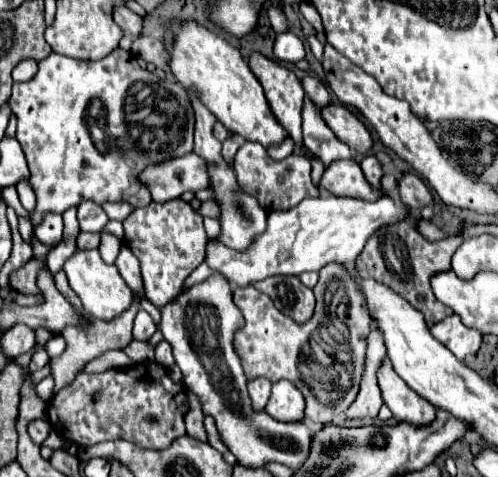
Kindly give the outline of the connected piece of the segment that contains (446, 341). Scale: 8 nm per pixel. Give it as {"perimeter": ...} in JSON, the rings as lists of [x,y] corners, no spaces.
{"perimeter":[[[450,315],[444,321],[432,325],[430,333],[442,345],[446,345],[454,353],[454,357],[460,361],[464,361],[468,355],[474,355],[482,343],[482,333],[476,329],[464,327],[460,317],[456,315]]]}

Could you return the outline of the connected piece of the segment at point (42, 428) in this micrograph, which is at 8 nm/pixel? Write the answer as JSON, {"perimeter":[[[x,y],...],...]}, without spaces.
{"perimeter":[[[30,421],[30,423],[28,423],[28,435],[30,435],[30,439],[32,439],[38,447],[46,441],[46,437],[48,437],[50,431],[52,431],[52,427],[50,427],[48,421]]]}

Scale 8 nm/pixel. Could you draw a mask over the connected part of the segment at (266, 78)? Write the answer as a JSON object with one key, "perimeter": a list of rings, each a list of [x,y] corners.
{"perimeter":[[[252,53],[248,61],[252,73],[264,87],[266,99],[270,103],[272,113],[288,129],[290,137],[302,147],[302,131],[300,131],[300,109],[304,99],[304,89],[296,75],[276,61],[264,57],[262,53]]]}

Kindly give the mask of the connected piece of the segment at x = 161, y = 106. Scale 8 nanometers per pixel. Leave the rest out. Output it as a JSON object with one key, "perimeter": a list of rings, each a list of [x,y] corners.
{"perimeter":[[[116,47],[110,55],[98,61],[72,59],[60,53],[48,55],[38,63],[38,73],[26,83],[14,83],[10,109],[18,117],[16,139],[20,141],[30,169],[30,183],[36,193],[36,207],[30,211],[32,227],[44,221],[44,215],[58,213],[76,207],[82,199],[90,199],[98,205],[126,201],[132,207],[148,205],[150,193],[136,181],[144,165],[164,161],[168,157],[180,157],[192,151],[194,113],[188,101],[188,93],[180,83],[170,79],[156,79],[154,73],[142,71],[136,57],[130,51]]]}

